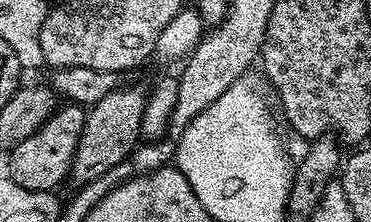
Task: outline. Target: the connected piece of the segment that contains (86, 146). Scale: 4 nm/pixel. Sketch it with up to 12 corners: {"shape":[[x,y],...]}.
{"shape":[[120,86],[86,109],[69,173],[113,170],[141,140],[144,89]]}

